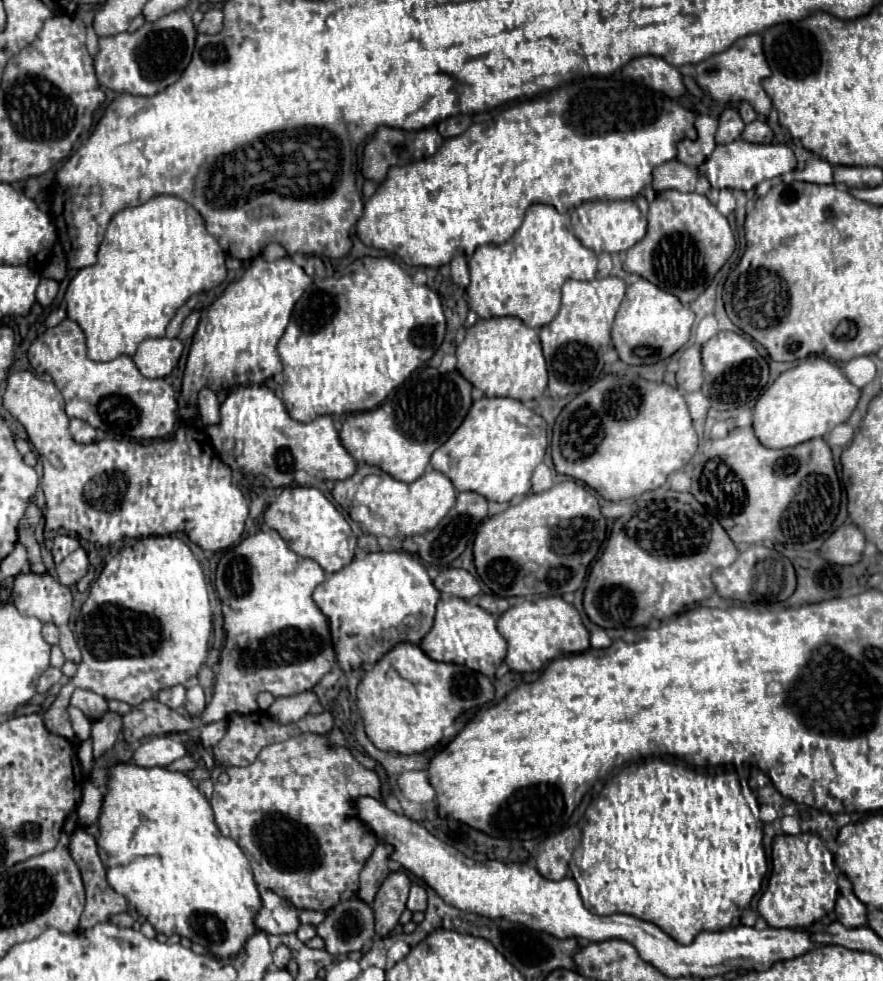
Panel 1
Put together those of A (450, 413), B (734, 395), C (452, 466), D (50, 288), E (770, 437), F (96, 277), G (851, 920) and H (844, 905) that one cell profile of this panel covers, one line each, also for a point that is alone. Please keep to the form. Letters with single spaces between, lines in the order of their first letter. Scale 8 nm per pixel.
A
B
C
D
E
F
G H

